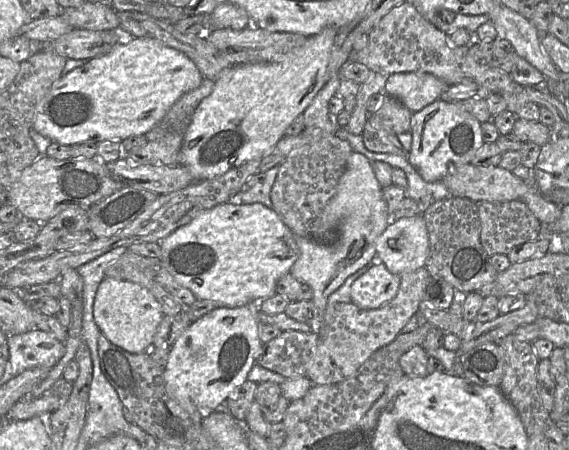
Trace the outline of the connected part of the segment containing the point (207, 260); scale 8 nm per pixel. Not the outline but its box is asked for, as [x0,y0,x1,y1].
[160,203,299,308]

